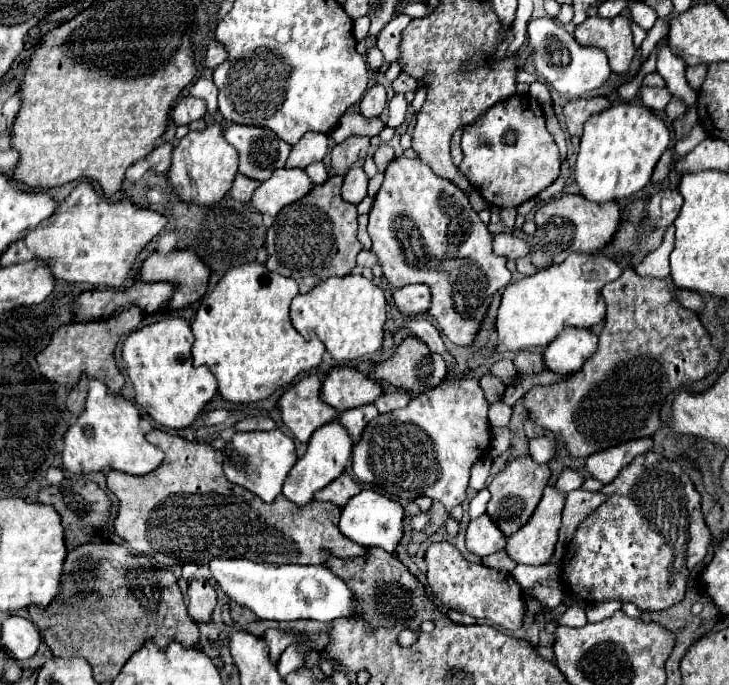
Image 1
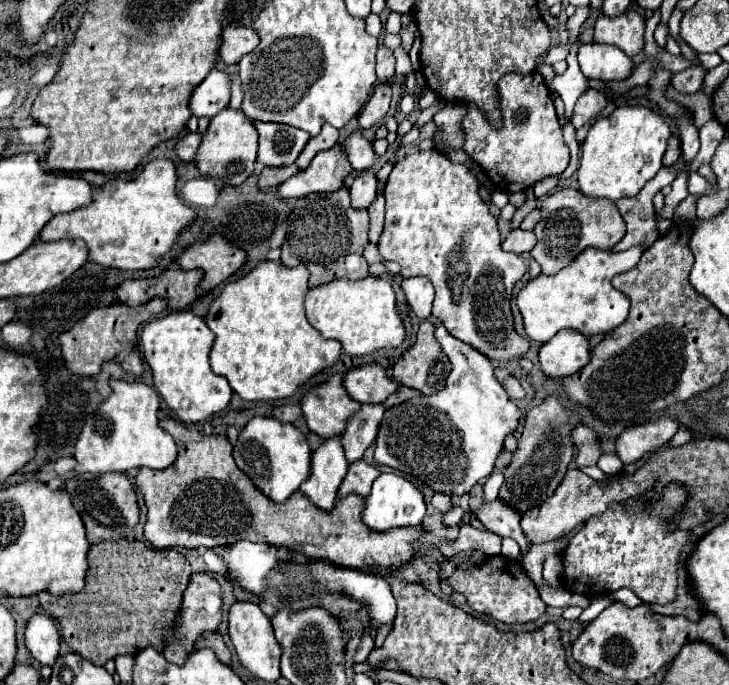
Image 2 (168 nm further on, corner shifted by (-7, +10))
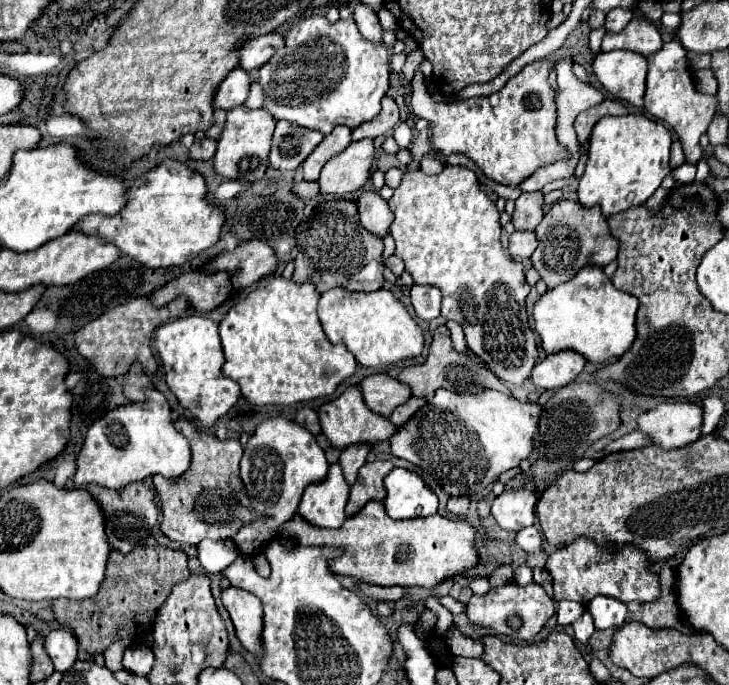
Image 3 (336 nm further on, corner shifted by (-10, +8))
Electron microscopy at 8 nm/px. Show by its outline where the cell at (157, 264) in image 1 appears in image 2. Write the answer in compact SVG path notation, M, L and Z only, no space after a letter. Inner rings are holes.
M212 236L208 242L190 246L176 262L184 270L204 270L204 280L200 286L208 292L238 272L248 262L248 256L244 250L232 246L226 238Z

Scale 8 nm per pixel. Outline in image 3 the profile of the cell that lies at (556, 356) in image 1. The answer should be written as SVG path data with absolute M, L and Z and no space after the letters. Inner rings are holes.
M563 350L563 354L547 354L531 374L531 382L543 390L557 390L573 382L585 368L587 360L575 350Z

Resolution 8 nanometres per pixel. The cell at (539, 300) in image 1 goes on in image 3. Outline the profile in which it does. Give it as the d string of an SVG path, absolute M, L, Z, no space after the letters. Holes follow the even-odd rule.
M585 266L573 280L547 290L533 306L535 330L547 354L559 350L577 350L591 362L619 358L635 340L637 298L613 288L601 266Z

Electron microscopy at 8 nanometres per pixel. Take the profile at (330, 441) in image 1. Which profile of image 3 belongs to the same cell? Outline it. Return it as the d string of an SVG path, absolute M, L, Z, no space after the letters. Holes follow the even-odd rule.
M335 462L329 466L329 474L323 482L307 486L303 500L297 508L303 518L321 528L339 528L345 522L345 504L349 498L349 484L343 476L343 468Z

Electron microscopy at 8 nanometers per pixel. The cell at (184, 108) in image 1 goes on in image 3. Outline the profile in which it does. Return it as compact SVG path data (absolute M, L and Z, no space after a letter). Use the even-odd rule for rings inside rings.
M235 68L219 84L215 98L213 98L213 108L221 108L227 112L235 106L241 106L247 98L247 92L249 92L249 76L245 70Z

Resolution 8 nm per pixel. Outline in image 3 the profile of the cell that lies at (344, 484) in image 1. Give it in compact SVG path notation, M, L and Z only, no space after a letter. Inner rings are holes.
M373 462L373 464L365 464L359 470L359 476L351 486L351 494L345 510L347 516L353 516L355 512L359 512L361 506L365 506L369 500L385 498L383 478L391 472L391 468L393 468L391 462Z

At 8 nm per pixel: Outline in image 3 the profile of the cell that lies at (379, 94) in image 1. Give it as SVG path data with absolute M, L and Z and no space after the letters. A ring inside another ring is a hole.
M385 96L381 100L381 112L371 122L363 122L361 126L357 126L353 130L353 140L375 138L375 136L387 134L389 130L393 130L397 126L397 122L399 122L399 108L393 98Z

